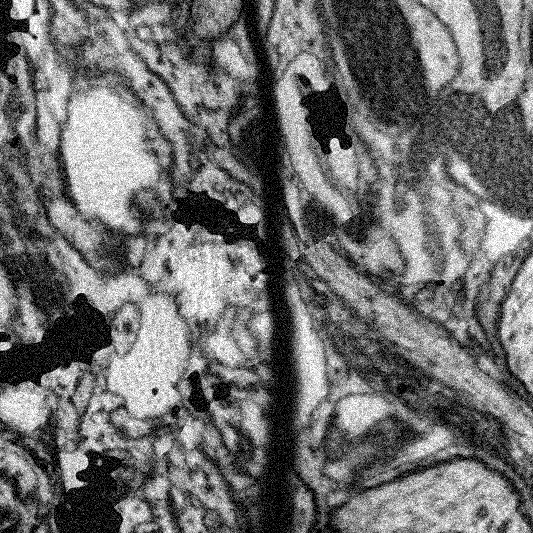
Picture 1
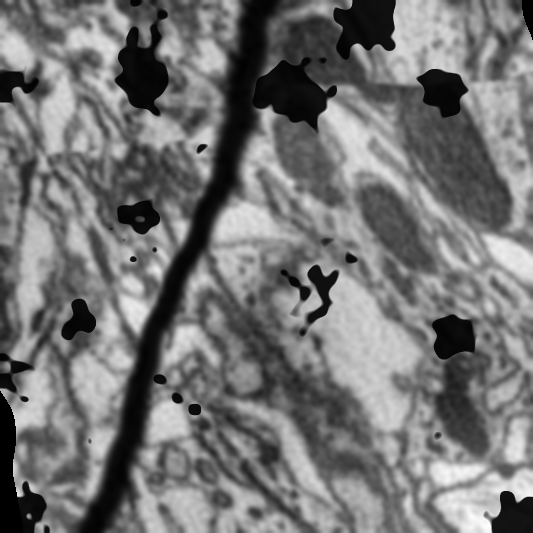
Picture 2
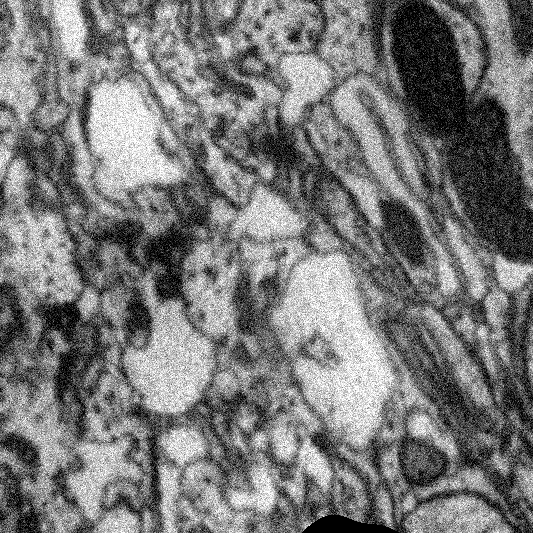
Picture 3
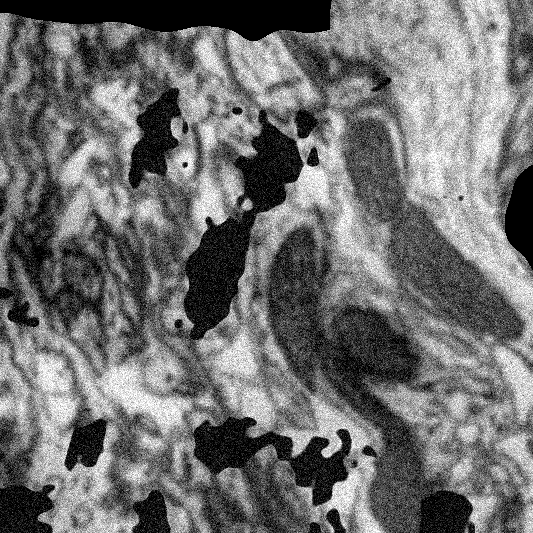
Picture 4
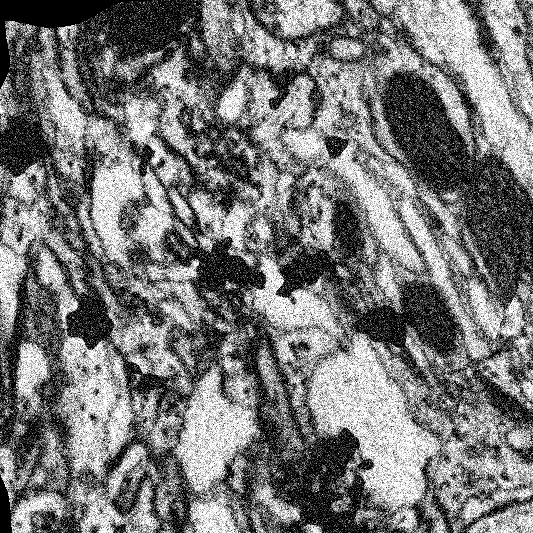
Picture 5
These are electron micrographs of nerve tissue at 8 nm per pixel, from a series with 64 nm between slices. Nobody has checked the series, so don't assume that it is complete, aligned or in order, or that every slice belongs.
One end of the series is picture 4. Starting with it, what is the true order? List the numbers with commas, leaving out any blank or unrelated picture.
4, 2, 5, 3, 1

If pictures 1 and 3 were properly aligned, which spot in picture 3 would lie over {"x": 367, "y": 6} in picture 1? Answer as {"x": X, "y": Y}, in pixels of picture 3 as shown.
{"x": 418, "y": 22}

